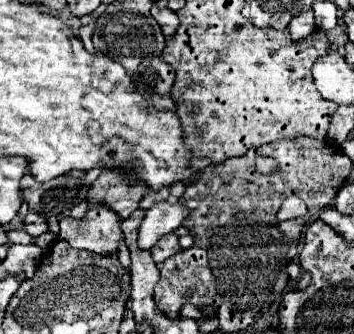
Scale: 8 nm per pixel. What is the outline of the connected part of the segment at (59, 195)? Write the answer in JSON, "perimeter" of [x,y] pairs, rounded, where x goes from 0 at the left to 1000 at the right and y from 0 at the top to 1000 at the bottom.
{"perimeter":[[[209,512],[113,554],[102,536],[90,536],[90,524],[73,524],[56,554],[62,596],[79,608],[85,632],[119,650],[164,650],[175,632],[203,626],[243,596],[249,560],[232,536],[237,518]]]}

